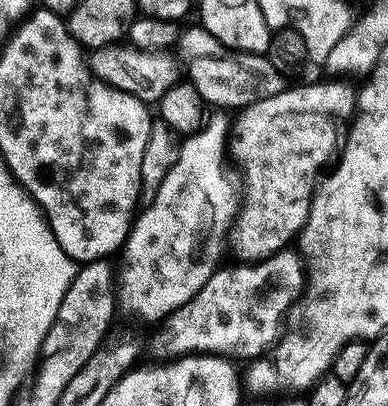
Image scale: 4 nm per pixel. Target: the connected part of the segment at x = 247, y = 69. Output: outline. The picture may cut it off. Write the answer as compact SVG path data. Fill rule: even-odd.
M232 50L221 55L225 56L203 56L191 64L189 82L199 90L206 105L215 106L217 108L214 109L217 110L233 112L285 91L286 77L276 70L266 55Z

